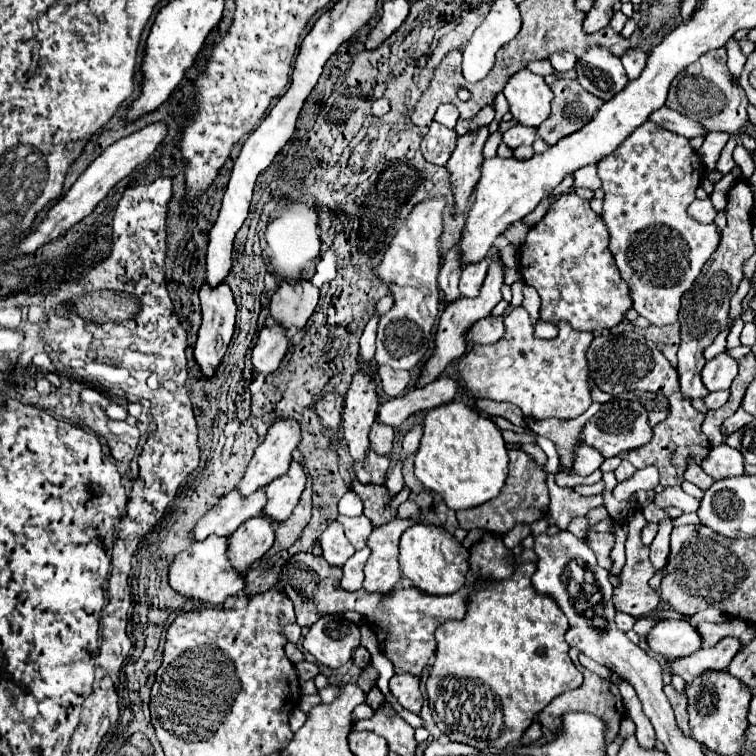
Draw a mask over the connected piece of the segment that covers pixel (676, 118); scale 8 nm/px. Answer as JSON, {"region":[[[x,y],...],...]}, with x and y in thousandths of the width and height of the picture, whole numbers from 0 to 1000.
{"region":[[[882,140],[872,143],[872,148],[864,148],[858,153],[858,159],[888,175],[896,175],[898,180],[906,180],[906,183],[919,183],[919,180],[935,177],[935,172],[925,161],[917,161],[911,153],[896,151],[896,146],[885,146]]]}

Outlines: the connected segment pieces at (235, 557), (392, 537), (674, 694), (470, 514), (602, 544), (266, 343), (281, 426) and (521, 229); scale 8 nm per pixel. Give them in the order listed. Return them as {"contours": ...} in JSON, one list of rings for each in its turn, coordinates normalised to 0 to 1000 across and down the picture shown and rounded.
{"contours":[[[[340,683],[316,696],[300,712],[300,738],[311,757],[327,762],[337,741],[343,741],[361,722],[361,690]]],[[[522,683],[517,690],[493,698],[493,704],[485,712],[491,735],[480,751],[480,757],[483,757],[480,778],[485,783],[512,786],[520,780],[520,775],[530,765],[530,754],[528,754],[528,743],[525,743],[528,712],[541,696],[546,696],[549,690],[557,690],[557,688],[560,688],[560,683],[552,688]]],[[[880,907],[877,915],[880,915],[880,921],[885,923],[885,929],[890,934],[890,942],[893,942],[898,963],[906,971],[911,971],[911,960],[909,960],[909,952],[911,952],[911,947],[909,947],[909,923],[901,915],[896,915],[890,907]]],[[[673,595],[673,627],[668,635],[668,643],[663,646],[663,653],[655,661],[647,661],[636,669],[628,669],[626,675],[607,675],[604,688],[612,701],[639,698],[644,704],[668,706],[681,693],[702,693],[705,688],[713,688],[716,680],[724,677],[726,669],[726,651],[721,640],[721,624],[716,616],[708,616],[702,603],[697,603],[692,595]]],[[[779,701],[776,720],[787,730],[792,749],[798,749],[800,754],[808,754],[811,743],[806,743],[806,733],[808,733],[808,725],[813,720],[813,709],[811,706],[787,706]]],[[[353,429],[345,434],[337,458],[335,458],[335,487],[345,495],[358,495],[369,487],[377,466],[382,460],[382,450],[377,434],[369,429]]],[[[390,556],[364,558],[353,579],[340,590],[321,632],[311,643],[319,656],[329,656],[337,648],[353,643],[358,635],[374,630],[385,614],[385,598],[393,593],[398,571]]],[[[681,294],[681,296],[676,296],[676,299],[665,307],[665,312],[673,317],[673,323],[679,323],[679,325],[689,325],[689,323],[694,320],[697,307],[700,307],[700,299],[697,299],[697,296],[692,296],[692,294]]]]}

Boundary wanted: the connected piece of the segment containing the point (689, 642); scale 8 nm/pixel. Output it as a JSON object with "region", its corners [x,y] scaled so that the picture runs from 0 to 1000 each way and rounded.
{"region":[[[877,820],[866,825],[856,849],[861,860],[877,865],[880,870],[911,868],[927,857],[925,836],[903,820]]]}

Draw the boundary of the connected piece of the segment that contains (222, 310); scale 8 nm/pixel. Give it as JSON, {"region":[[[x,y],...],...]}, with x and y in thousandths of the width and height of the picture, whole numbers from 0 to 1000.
{"region":[[[269,376],[266,386],[266,405],[269,405],[269,426],[266,426],[266,434],[261,439],[261,452],[255,458],[255,474],[258,479],[263,481],[266,492],[271,500],[279,500],[303,458],[303,450],[308,444],[308,437],[311,437],[311,415],[313,415],[313,405],[311,405],[311,397],[308,397],[308,386],[306,381],[298,376],[287,384],[276,384],[276,378]]]}

